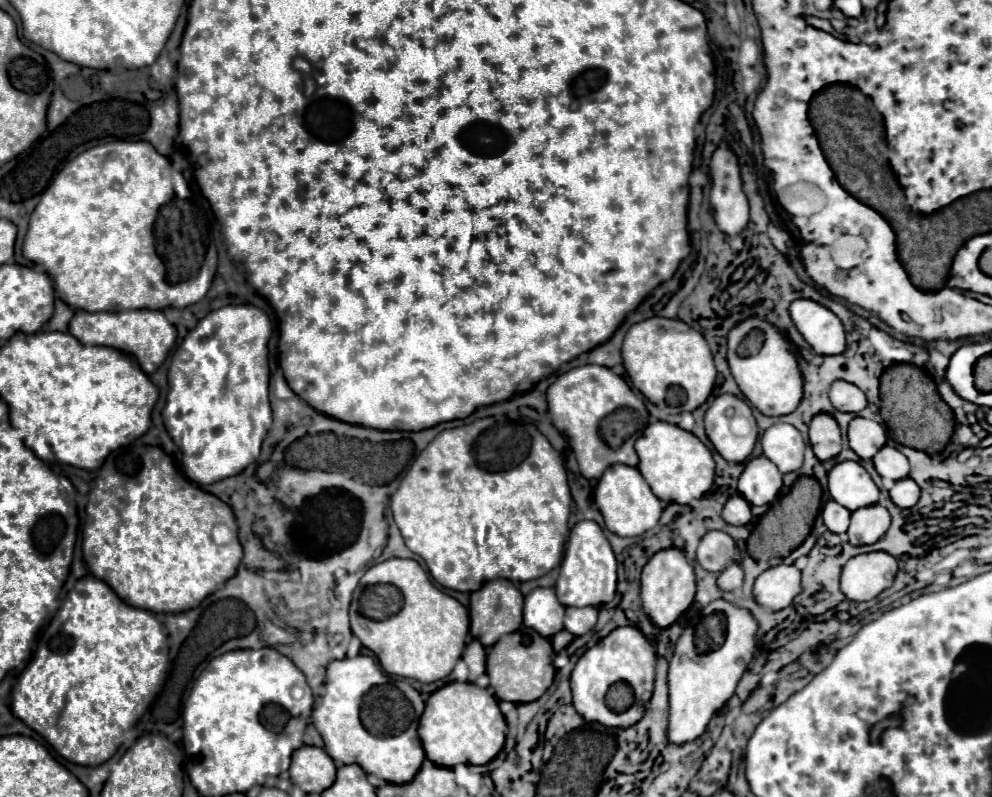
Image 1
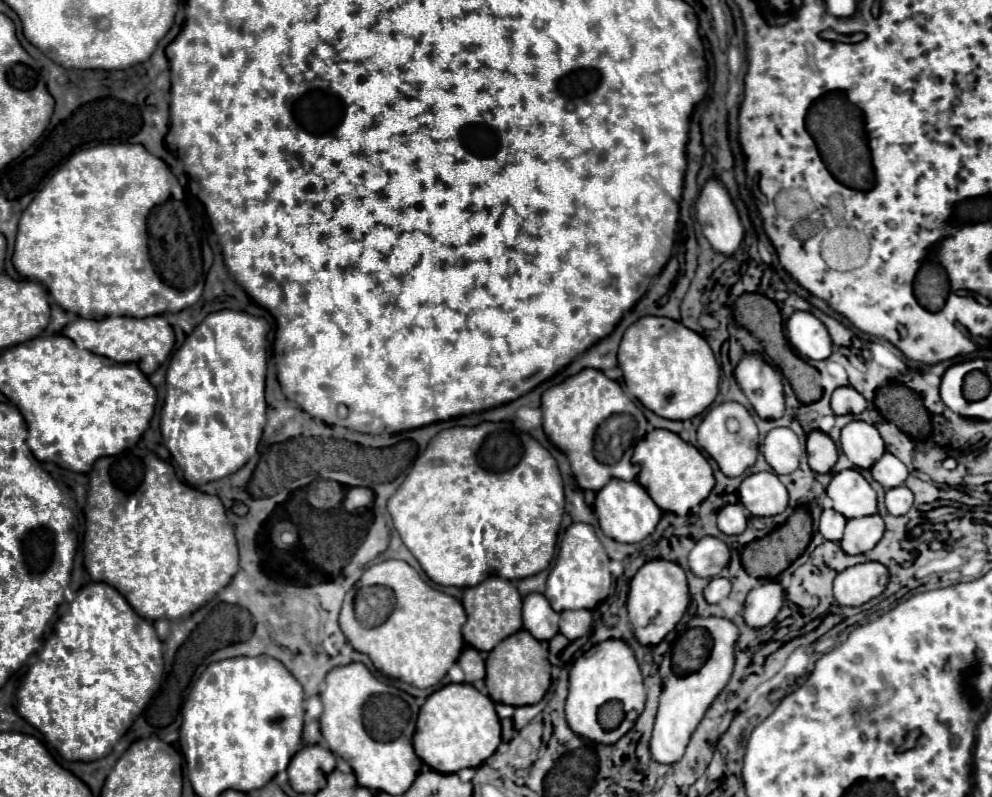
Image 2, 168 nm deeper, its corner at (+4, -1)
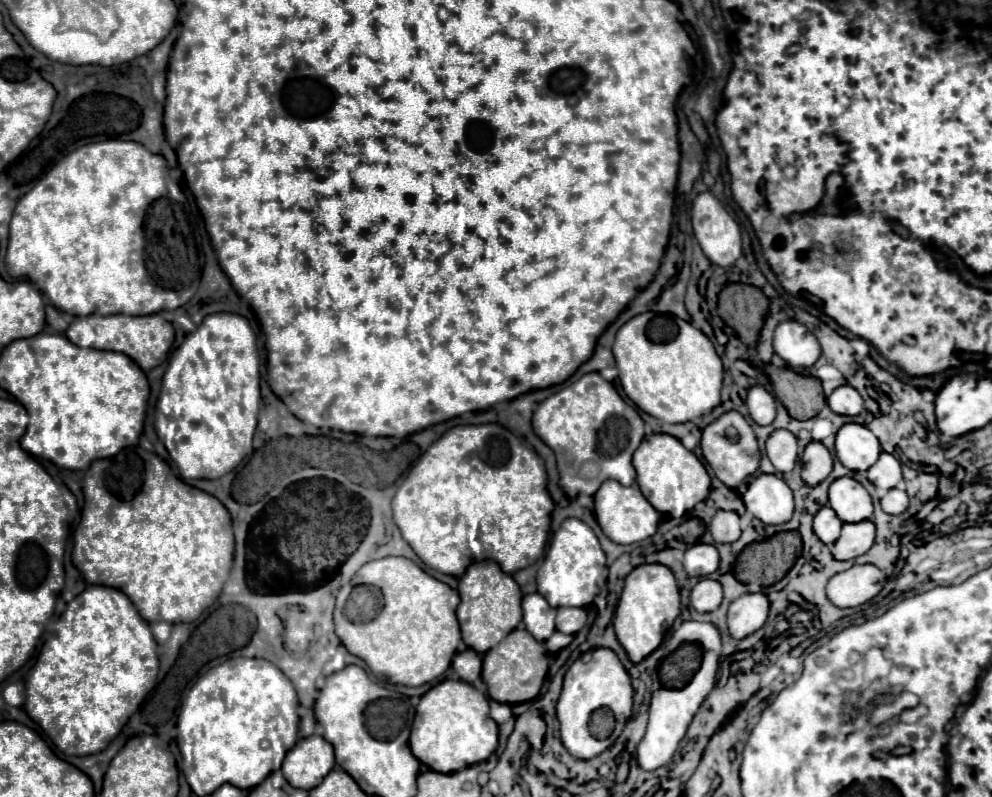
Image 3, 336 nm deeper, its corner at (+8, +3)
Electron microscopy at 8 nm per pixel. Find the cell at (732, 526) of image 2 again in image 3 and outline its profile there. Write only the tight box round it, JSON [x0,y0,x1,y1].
[710,512,740,542]

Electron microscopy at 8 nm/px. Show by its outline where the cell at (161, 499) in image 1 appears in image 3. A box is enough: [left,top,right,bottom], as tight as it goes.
[72,448,234,622]

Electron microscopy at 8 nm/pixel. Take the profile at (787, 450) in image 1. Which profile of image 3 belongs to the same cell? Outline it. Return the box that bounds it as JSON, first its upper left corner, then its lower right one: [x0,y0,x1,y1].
[766,430,798,472]

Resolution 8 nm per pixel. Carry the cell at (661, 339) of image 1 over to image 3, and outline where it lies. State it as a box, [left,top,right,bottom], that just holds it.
[612,314,722,424]

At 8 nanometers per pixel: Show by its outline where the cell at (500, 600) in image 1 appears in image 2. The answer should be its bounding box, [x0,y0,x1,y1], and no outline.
[462,576,522,652]

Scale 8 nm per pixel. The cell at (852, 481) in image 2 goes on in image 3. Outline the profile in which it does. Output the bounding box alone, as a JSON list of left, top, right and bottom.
[830,478,872,522]

